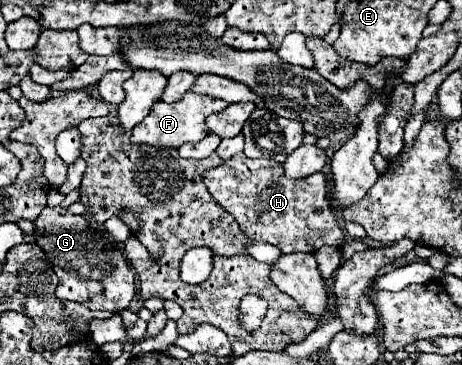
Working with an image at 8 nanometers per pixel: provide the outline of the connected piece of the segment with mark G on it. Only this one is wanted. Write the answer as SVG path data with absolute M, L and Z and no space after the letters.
M63 206L43 208L35 224L35 244L47 254L53 272L59 278L55 296L61 300L79 302L89 310L121 312L135 298L135 274L129 268L117 244L99 228L93 228L85 216L71 214Z

